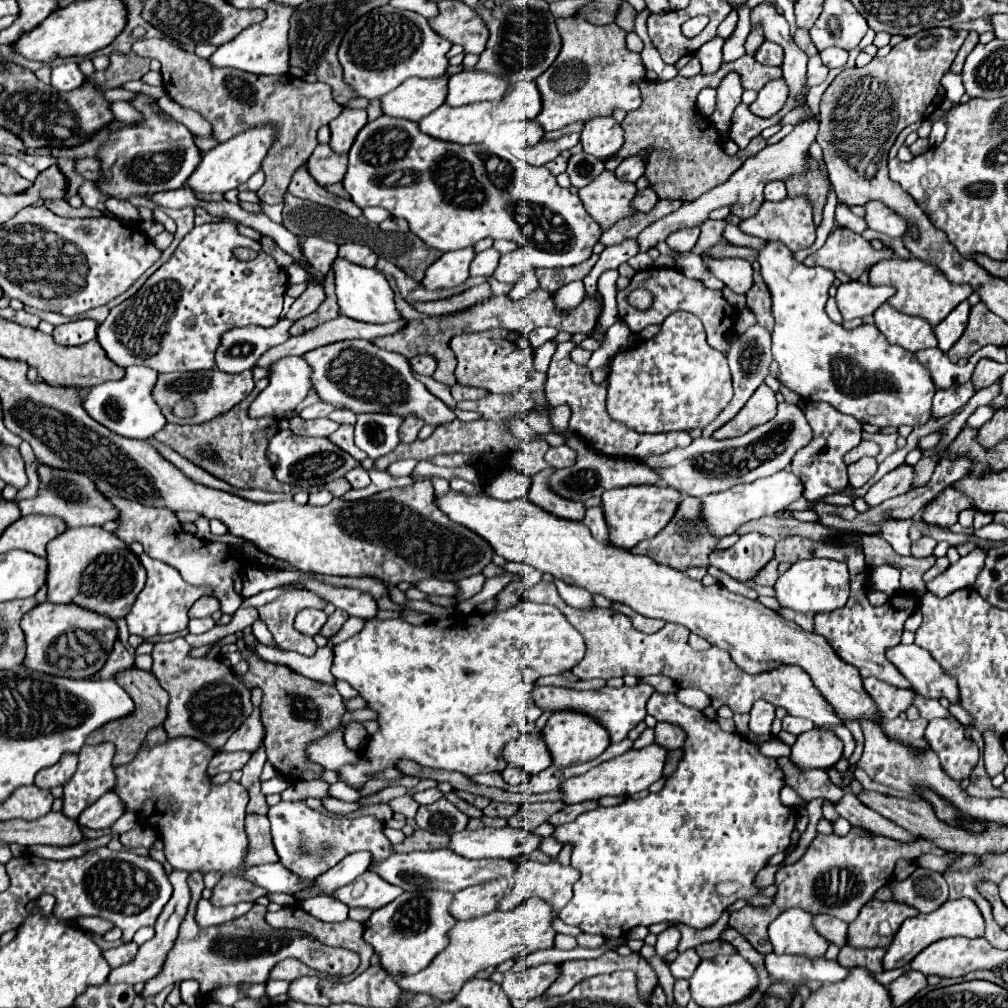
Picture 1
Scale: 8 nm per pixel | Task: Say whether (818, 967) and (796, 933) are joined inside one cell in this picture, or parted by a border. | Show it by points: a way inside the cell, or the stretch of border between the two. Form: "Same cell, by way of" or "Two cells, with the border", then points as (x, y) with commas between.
Two cells, with the border (772, 953), (775, 953), (779, 956), (785, 954), (805, 955), (810, 957), (819, 957), (825, 955)

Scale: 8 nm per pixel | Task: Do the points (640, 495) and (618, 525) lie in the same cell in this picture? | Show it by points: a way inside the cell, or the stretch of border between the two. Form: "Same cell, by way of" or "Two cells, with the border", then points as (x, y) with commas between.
Same cell, by way of (625, 509)

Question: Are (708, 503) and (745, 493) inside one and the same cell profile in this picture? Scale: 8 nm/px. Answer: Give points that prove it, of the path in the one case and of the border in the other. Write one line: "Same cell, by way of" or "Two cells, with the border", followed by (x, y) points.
Same cell, by way of (732, 508)

